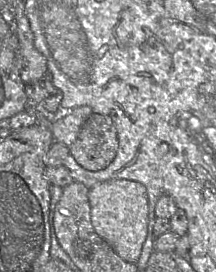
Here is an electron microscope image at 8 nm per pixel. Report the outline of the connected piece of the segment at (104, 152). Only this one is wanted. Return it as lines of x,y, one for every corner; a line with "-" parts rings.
93,113
82,125
74,143
69,147
76,163
87,171
101,171
114,160
118,151
117,132
109,116

